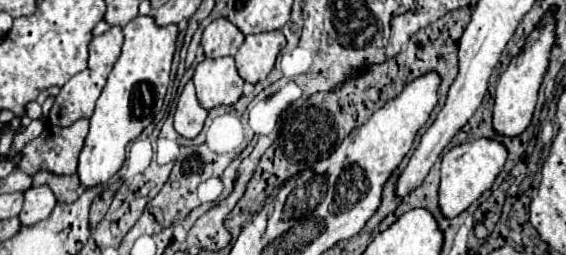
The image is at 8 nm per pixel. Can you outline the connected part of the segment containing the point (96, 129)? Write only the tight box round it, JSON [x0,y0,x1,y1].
[77,17,177,187]

